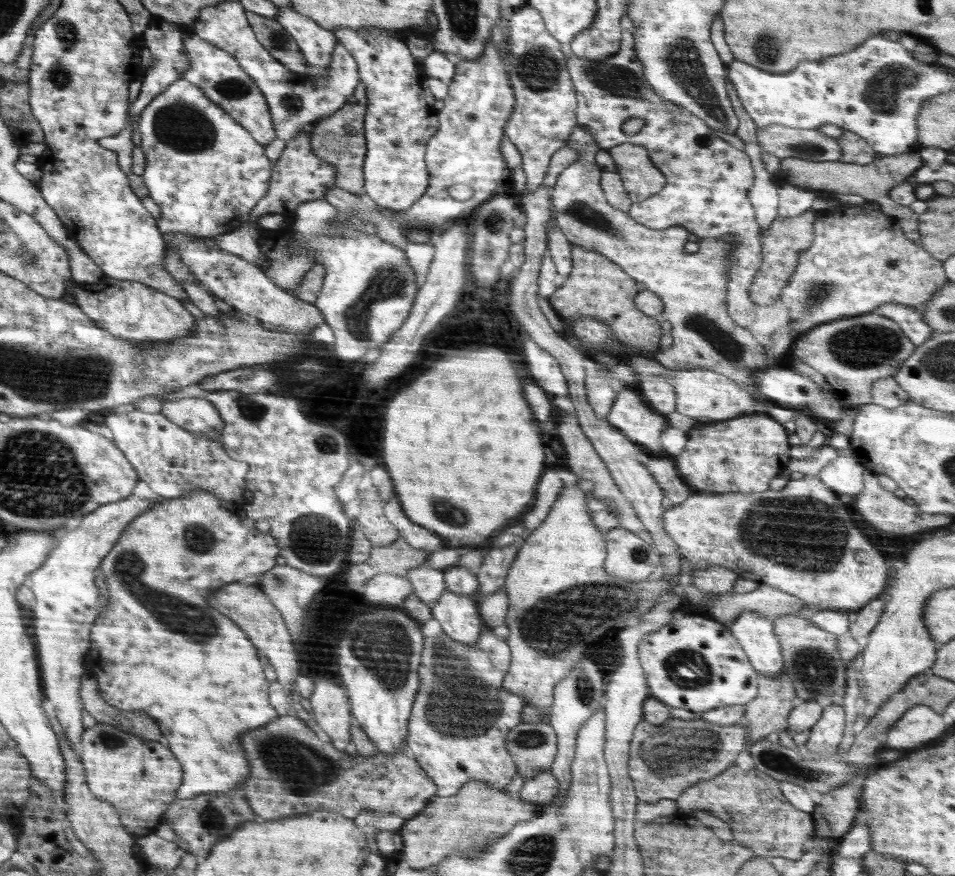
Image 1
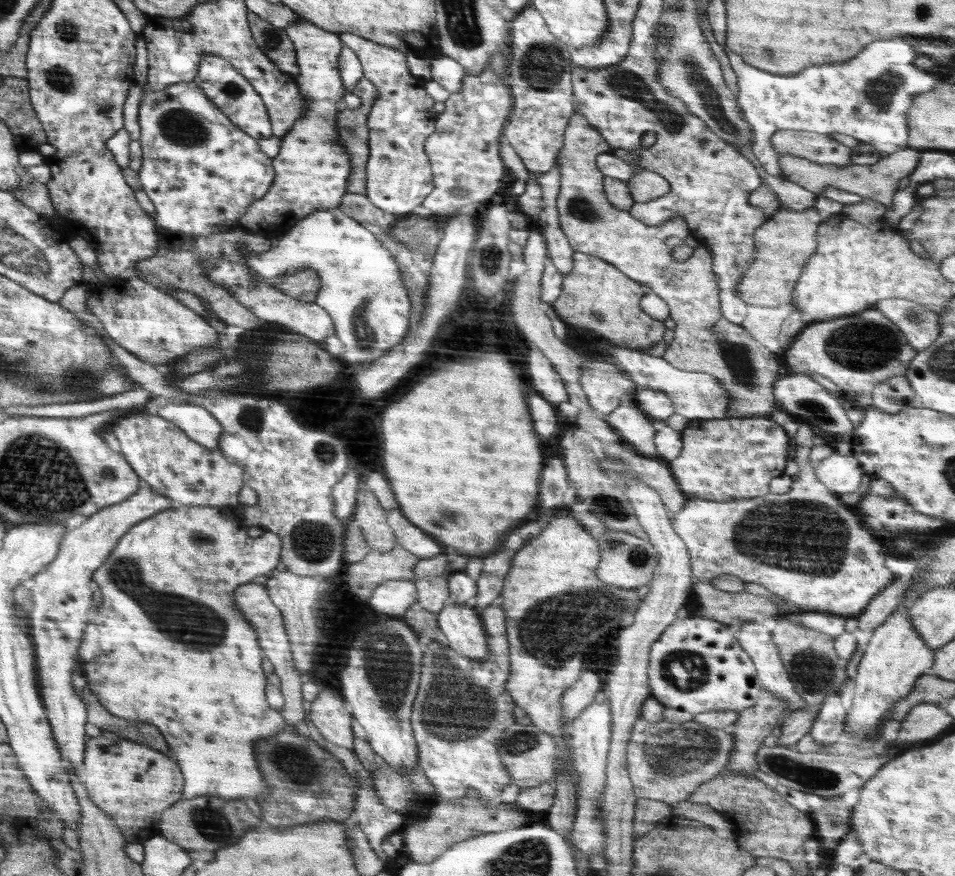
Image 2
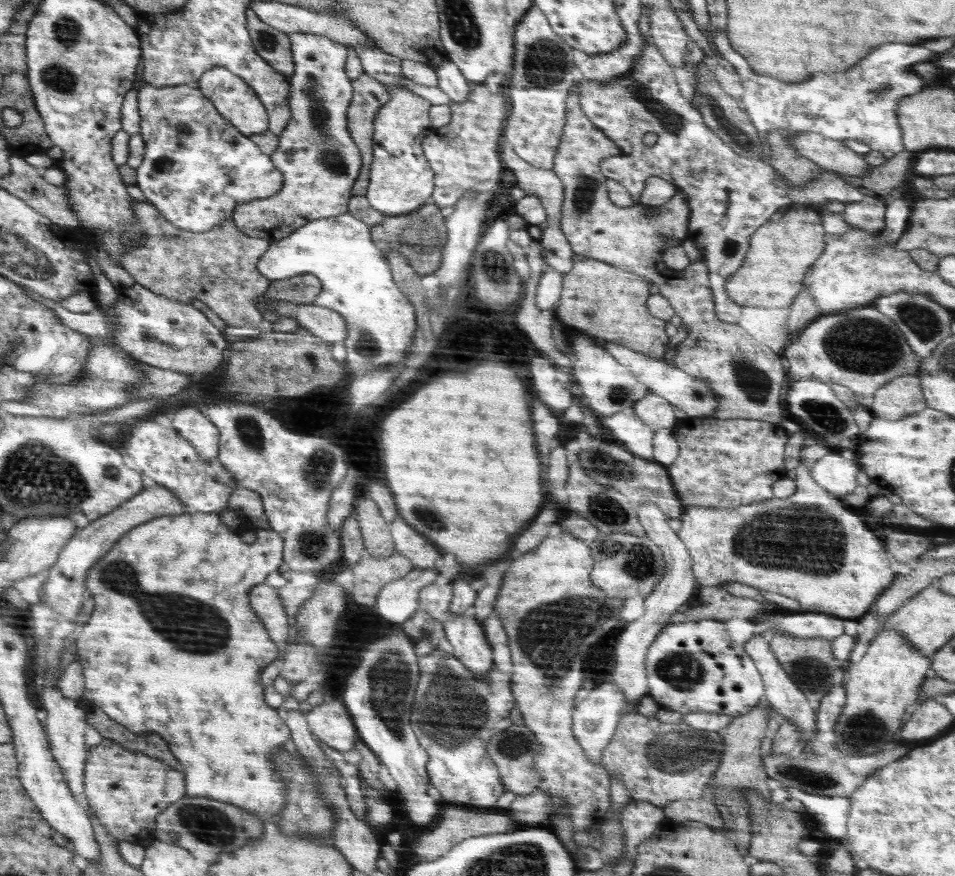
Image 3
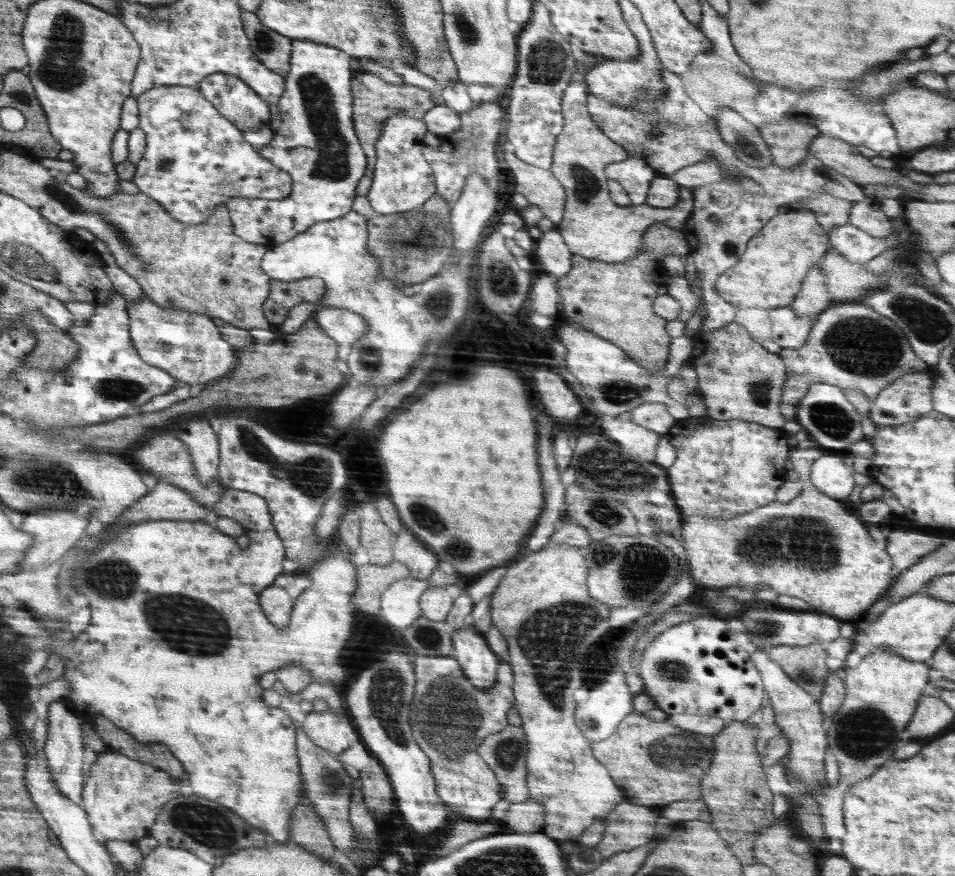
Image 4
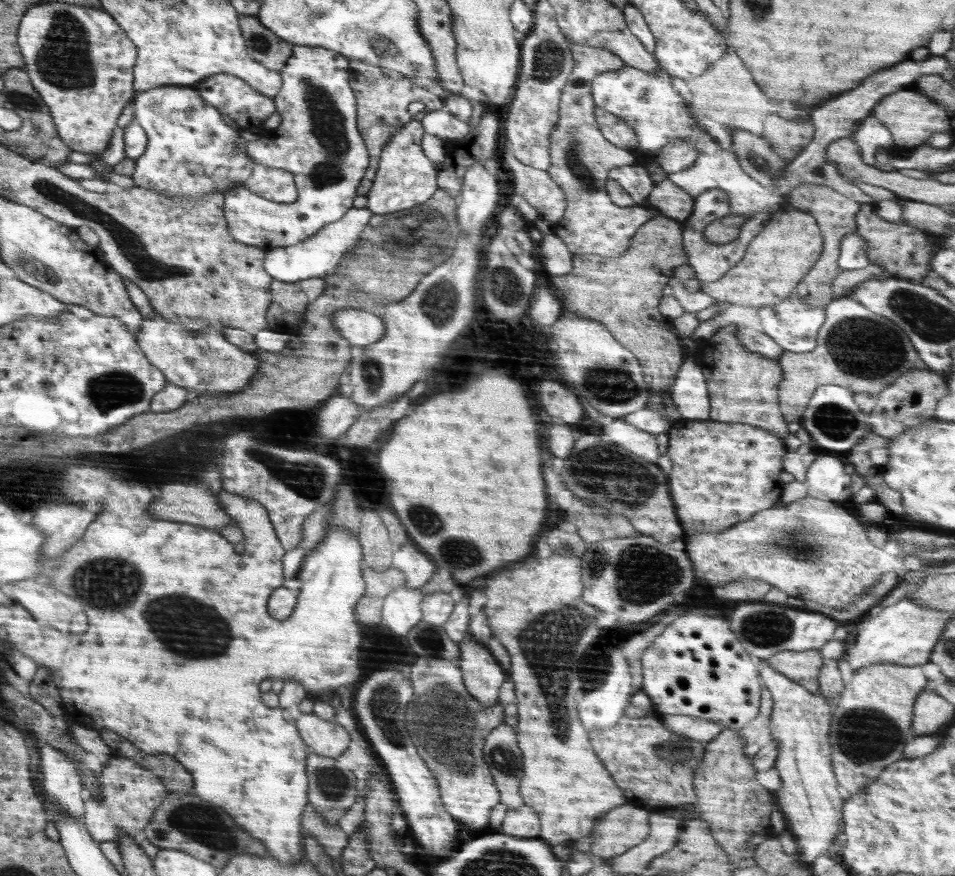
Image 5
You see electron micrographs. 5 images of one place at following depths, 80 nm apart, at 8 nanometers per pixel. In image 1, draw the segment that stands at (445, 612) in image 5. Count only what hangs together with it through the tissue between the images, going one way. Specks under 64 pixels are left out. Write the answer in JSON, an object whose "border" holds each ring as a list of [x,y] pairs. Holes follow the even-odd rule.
{"border":[[[422,564],[420,567],[414,568],[412,572],[408,572],[406,577],[413,586],[413,593],[431,608],[447,588],[443,576],[442,571],[430,570],[428,566]]]}

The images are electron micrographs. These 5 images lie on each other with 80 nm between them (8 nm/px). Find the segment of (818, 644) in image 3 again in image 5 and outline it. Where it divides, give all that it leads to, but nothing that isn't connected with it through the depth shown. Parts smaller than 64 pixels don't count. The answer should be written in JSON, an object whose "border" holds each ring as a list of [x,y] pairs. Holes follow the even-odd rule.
{"border":[[[819,649],[805,651],[785,650],[770,656],[766,662],[790,680],[812,693],[819,692],[819,674],[824,661]]]}

